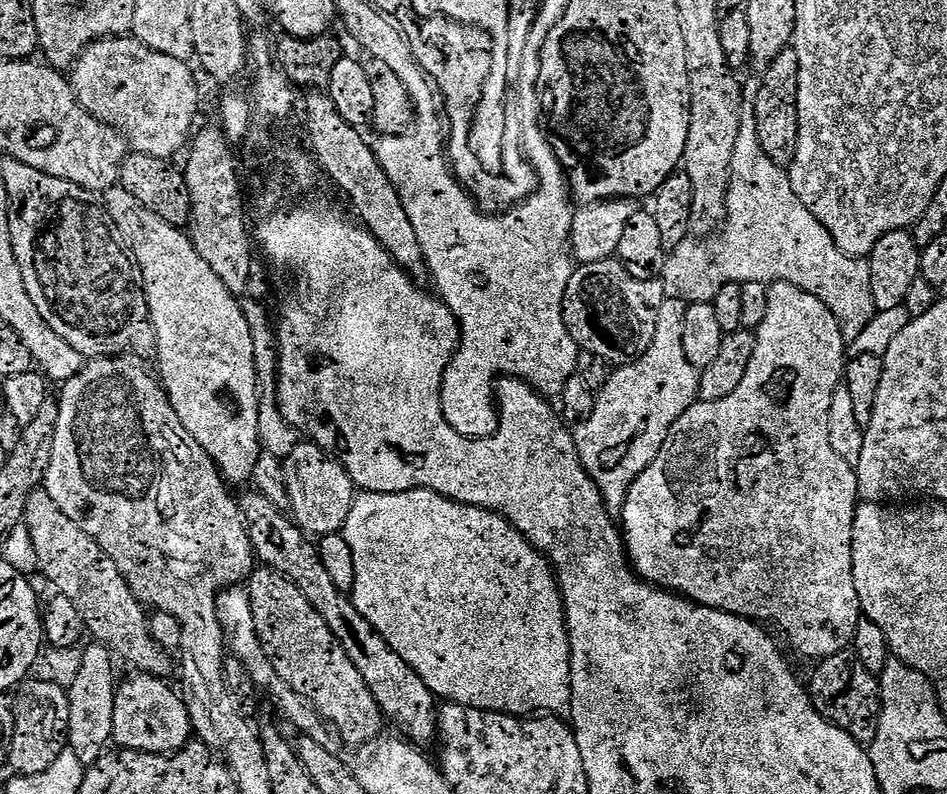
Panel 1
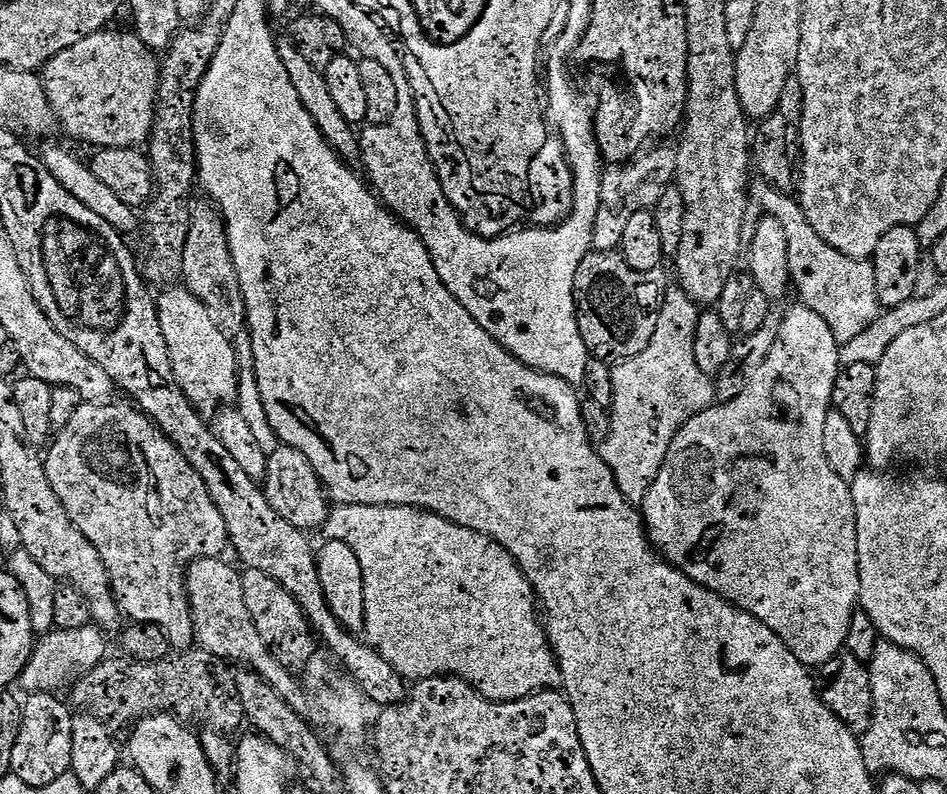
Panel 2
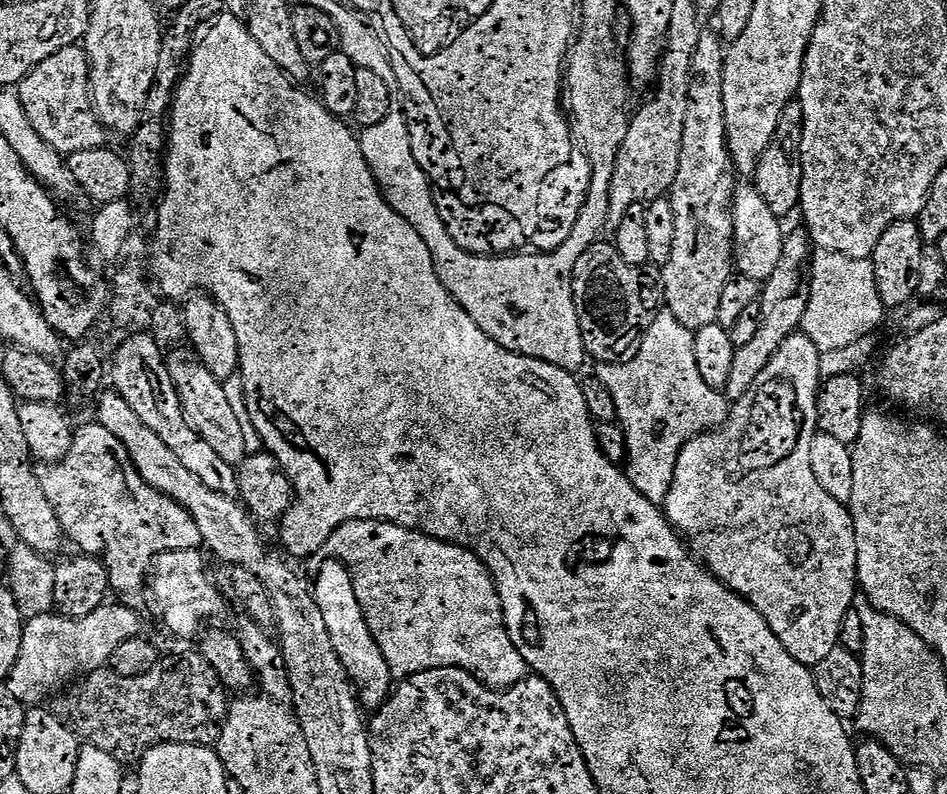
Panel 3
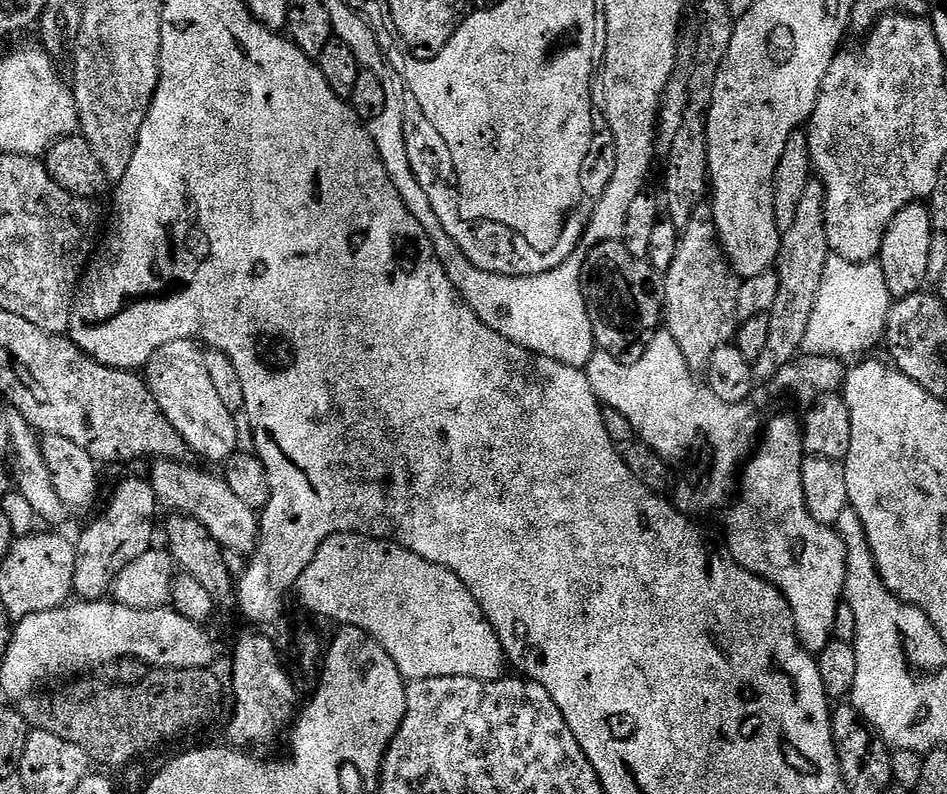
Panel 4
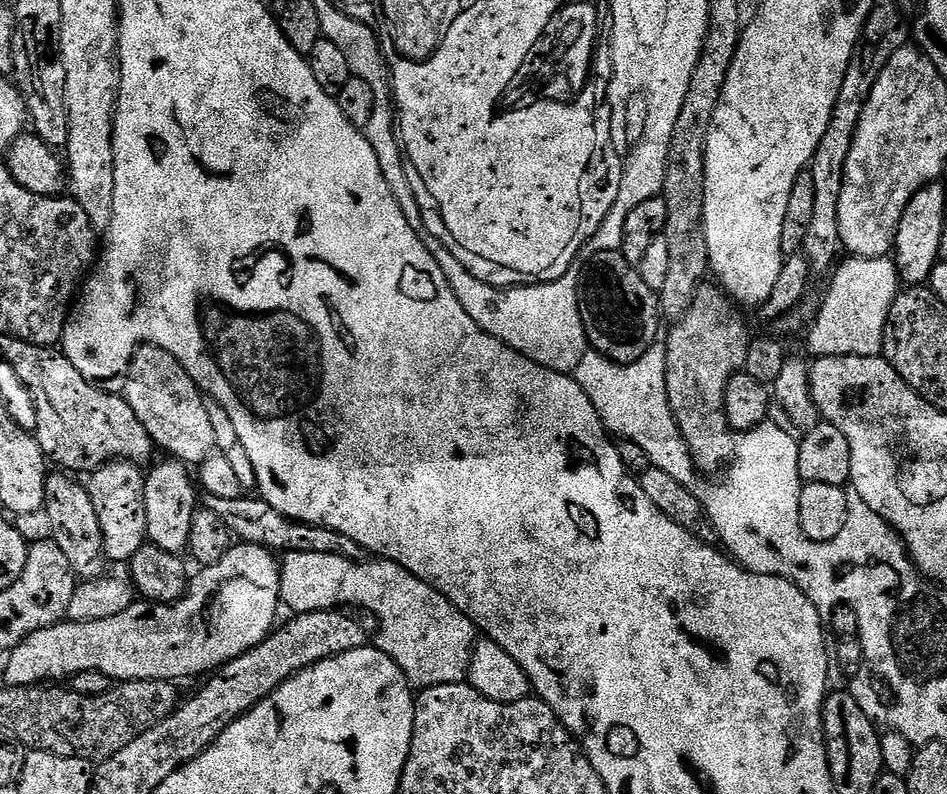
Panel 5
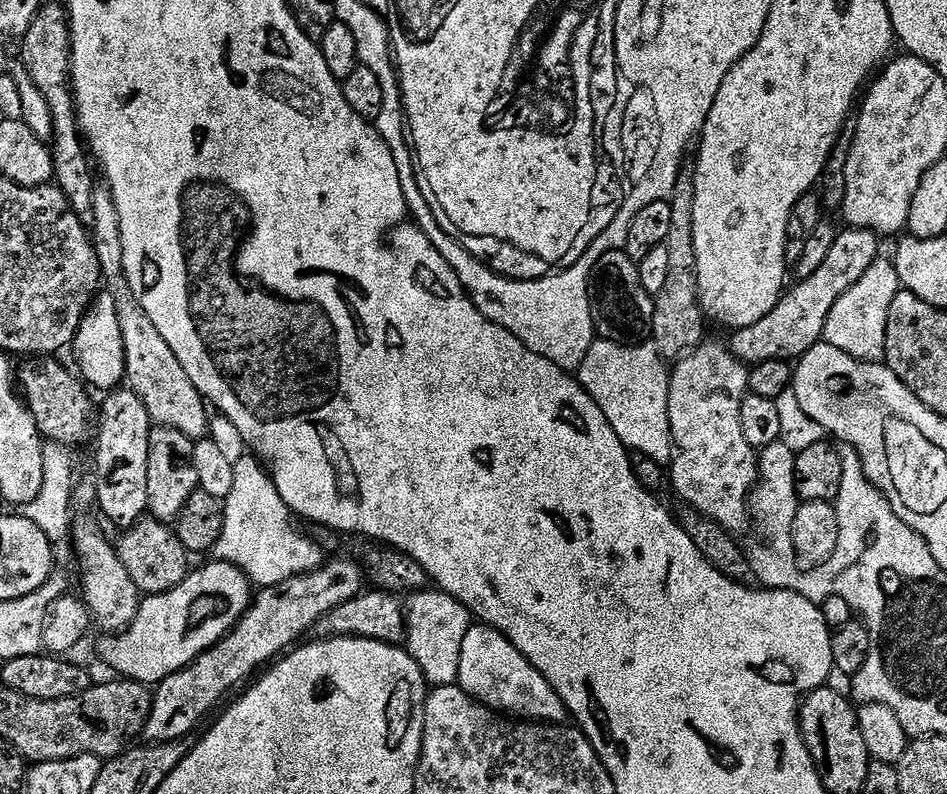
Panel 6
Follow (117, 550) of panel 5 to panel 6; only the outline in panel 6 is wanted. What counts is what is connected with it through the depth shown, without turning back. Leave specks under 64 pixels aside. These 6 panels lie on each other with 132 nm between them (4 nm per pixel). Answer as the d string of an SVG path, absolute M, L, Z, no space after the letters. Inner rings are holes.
M127 386L117 387L115 390L109 391L108 396L104 400L104 405L98 408L98 424L100 420L100 441L96 444L96 476L94 475L94 483L96 486L96 508L106 519L112 524L117 524L120 530L129 528L130 525L136 523L148 511L148 495L146 494L146 474L148 473L148 433L152 431L154 424L150 418L150 414L146 410L143 402L134 395L131 388Z

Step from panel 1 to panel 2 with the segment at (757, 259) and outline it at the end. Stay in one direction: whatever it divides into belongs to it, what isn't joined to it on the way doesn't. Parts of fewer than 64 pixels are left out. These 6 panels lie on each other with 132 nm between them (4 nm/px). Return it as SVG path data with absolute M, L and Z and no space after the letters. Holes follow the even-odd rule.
M763 180L757 184L750 190L753 211L774 216L778 222L782 222L782 230L786 230L792 284L794 292L800 295L799 303L807 308L812 316L822 318L822 322L826 322L830 330L834 330L834 338L839 344L853 341L862 330L869 329L870 324L882 313L872 261L855 260L834 250L834 246L830 246L830 242L822 239L818 230L810 226L797 199L770 187Z

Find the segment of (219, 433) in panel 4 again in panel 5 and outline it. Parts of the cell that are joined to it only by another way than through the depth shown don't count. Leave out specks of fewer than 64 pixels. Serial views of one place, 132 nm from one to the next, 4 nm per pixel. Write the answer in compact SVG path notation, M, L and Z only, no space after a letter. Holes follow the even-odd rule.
M141 346L128 365L122 395L134 414L138 414L138 422L142 422L152 435L153 445L160 447L161 444L169 457L189 466L199 466L217 451L217 447L210 414L206 414L205 393L200 393L199 386L192 379L193 373L188 372L183 363L166 350Z

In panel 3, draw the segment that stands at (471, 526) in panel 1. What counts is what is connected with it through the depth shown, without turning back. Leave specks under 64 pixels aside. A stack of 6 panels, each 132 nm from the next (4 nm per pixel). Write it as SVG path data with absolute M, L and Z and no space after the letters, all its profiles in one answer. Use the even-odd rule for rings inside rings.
M348 520L342 526L338 526L334 534L330 534L322 552L325 557L341 560L350 570L354 592L358 594L358 602L362 606L366 622L390 666L393 677L407 678L422 670L434 670L435 668L461 668L474 678L481 680L487 688L503 690L514 687L517 682L529 675L528 664L524 661L518 646L515 645L512 633L508 630L503 604L500 601L499 590L496 588L496 579L471 548L462 544L452 544L449 540L439 540L433 536L427 536L424 532L417 532L414 528L403 528L401 524L391 524L385 520Z

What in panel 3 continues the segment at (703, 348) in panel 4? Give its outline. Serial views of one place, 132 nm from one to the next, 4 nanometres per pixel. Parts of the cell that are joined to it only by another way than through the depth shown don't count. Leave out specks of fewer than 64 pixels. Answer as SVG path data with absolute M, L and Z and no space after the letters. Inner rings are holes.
M705 31L694 55L689 109L682 133L682 154L670 193L674 206L674 222L678 227L674 230L674 254L670 254L670 262L662 268L662 296L666 301L667 311L672 312L686 330L716 323L719 303L722 302L722 290L726 290L726 282L734 275L736 222L732 209L736 199L738 173L732 163L731 150L728 149L726 102L722 94L725 55L725 41L721 40L715 31Z

